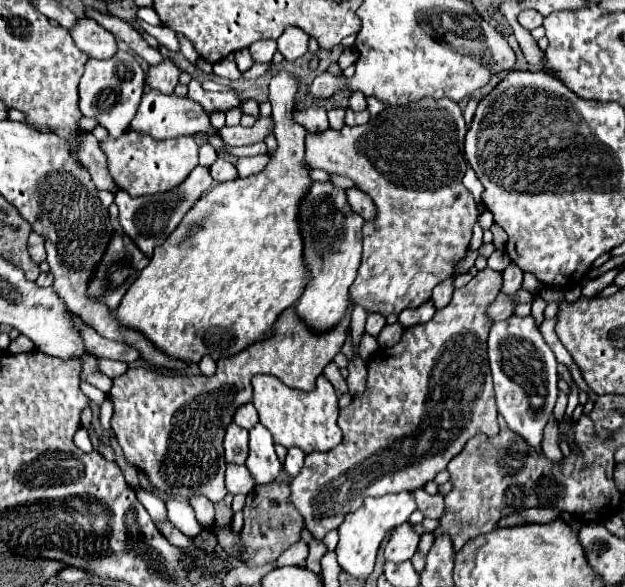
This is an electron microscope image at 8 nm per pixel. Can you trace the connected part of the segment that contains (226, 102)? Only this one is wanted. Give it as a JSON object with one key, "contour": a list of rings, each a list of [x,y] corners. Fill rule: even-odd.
{"contour":[[[193,80],[189,84],[189,98],[193,98],[195,102],[199,102],[207,112],[213,112],[213,110],[223,110],[225,112],[225,110],[241,104],[239,92],[235,92],[235,90],[227,90],[227,92],[207,92],[207,90],[201,88],[199,80]]]}

